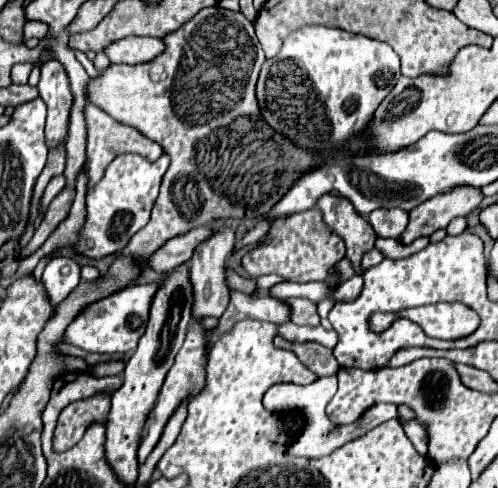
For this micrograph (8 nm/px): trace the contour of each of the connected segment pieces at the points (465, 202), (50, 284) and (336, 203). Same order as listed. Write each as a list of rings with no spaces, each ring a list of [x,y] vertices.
[[[458,185],[450,191],[438,193],[410,211],[410,223],[400,239],[404,239],[404,243],[412,243],[412,239],[420,235],[432,235],[436,229],[448,227],[454,217],[472,213],[482,199],[482,191],[470,185]]]
[[[54,257],[42,273],[52,303],[62,303],[80,283],[80,265],[74,257]]]
[[[322,195],[316,203],[316,207],[322,211],[322,219],[326,223],[326,227],[340,235],[346,243],[346,257],[352,261],[352,265],[356,267],[356,273],[360,275],[360,259],[366,251],[370,251],[374,247],[376,241],[376,233],[372,229],[372,225],[368,223],[366,217],[362,217],[354,205],[340,195]]]

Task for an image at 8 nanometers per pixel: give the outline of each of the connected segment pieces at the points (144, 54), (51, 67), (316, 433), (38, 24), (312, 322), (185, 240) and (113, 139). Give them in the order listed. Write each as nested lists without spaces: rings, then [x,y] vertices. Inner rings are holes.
[[[124,37],[104,47],[104,55],[110,63],[138,65],[152,61],[152,57],[160,55],[160,49],[164,49],[164,45],[156,37]]]
[[[56,59],[46,61],[42,65],[38,91],[48,107],[46,145],[48,145],[48,149],[54,149],[58,145],[64,145],[64,141],[66,141],[70,109],[74,103],[68,75],[66,75],[64,67],[60,63],[56,63]]]
[[[331,375],[316,379],[316,383],[312,383],[312,385],[292,385],[292,383],[275,384],[265,393],[263,405],[267,410],[281,413],[288,411],[291,406],[294,406],[296,409],[300,409],[304,414],[304,427],[302,427],[300,435],[294,439],[294,443],[288,447],[288,455],[306,457],[306,459],[320,459],[320,457],[330,455],[330,453],[336,451],[338,447],[346,445],[348,441],[366,435],[366,433],[368,433],[370,429],[374,429],[376,425],[380,425],[380,423],[384,423],[384,421],[393,418],[399,419],[397,405],[392,405],[392,403],[380,403],[380,405],[370,407],[356,423],[350,423],[350,425],[344,425],[344,427],[332,425],[332,423],[328,421],[328,417],[326,417],[325,408],[334,397],[337,388],[337,376]]]
[[[30,21],[30,23],[26,23],[26,33],[24,33],[26,39],[30,39],[30,37],[42,39],[46,33],[48,33],[48,23],[44,23],[44,21]]]
[[[286,299],[286,303],[290,303],[294,307],[292,309],[292,323],[310,325],[310,327],[320,325],[320,317],[316,313],[316,303],[312,303],[308,299]]]
[[[198,227],[168,239],[160,249],[156,249],[148,257],[148,265],[154,271],[162,271],[162,269],[166,271],[170,267],[176,267],[176,263],[184,263],[192,257],[192,251],[200,239],[208,239],[208,227]]]
[[[92,103],[84,105],[84,121],[86,121],[86,175],[88,175],[88,189],[94,187],[102,177],[110,161],[116,157],[116,153],[138,153],[146,157],[148,161],[156,161],[164,151],[162,147],[144,137],[138,129],[132,129],[128,125],[120,125],[118,121],[110,119],[104,111],[98,111]]]

